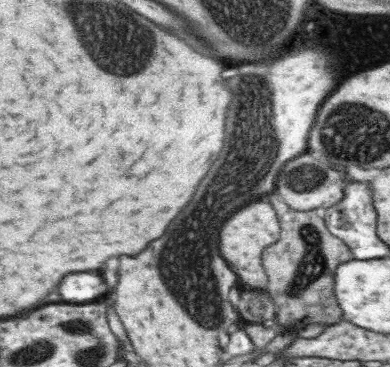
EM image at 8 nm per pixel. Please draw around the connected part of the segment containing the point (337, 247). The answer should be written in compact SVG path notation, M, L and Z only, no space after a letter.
M275 189L269 195L261 195L272 206L281 233L275 243L261 251L263 269L269 281L263 291L275 307L276 325L284 328L301 327L317 323L327 327L342 320L342 309L334 295L334 273L338 265L354 258L350 247L325 225L325 218L319 218L314 210L294 211Z

